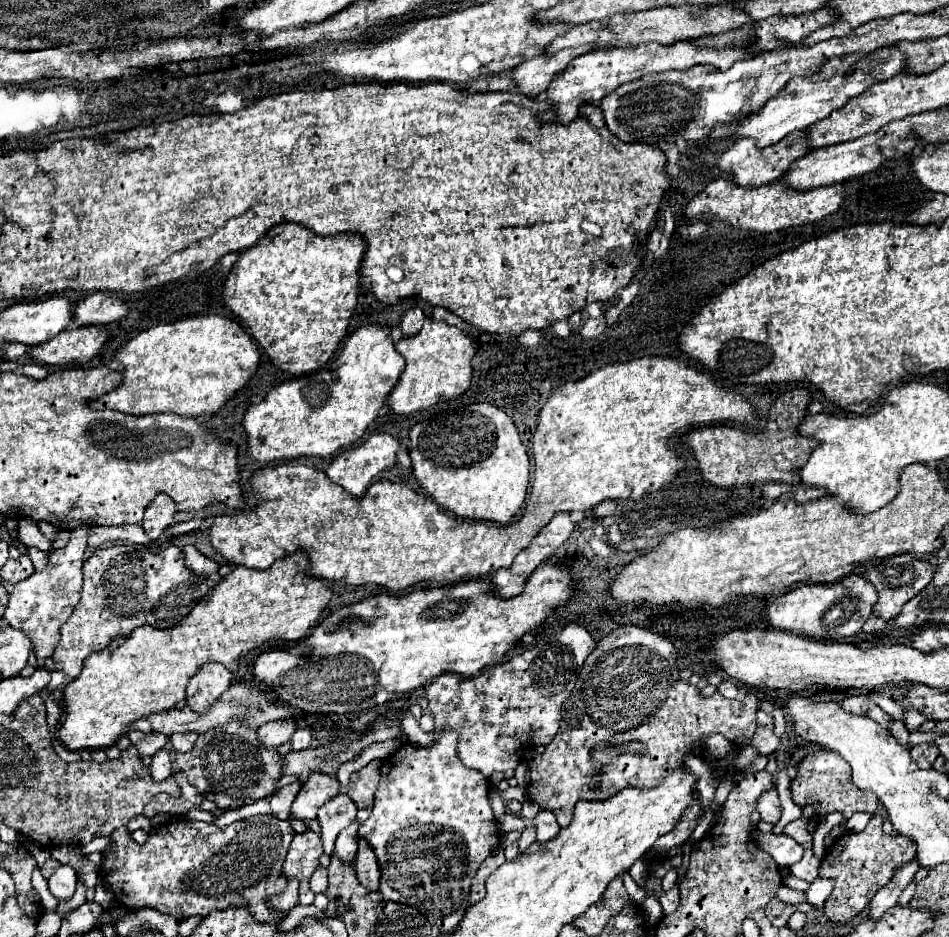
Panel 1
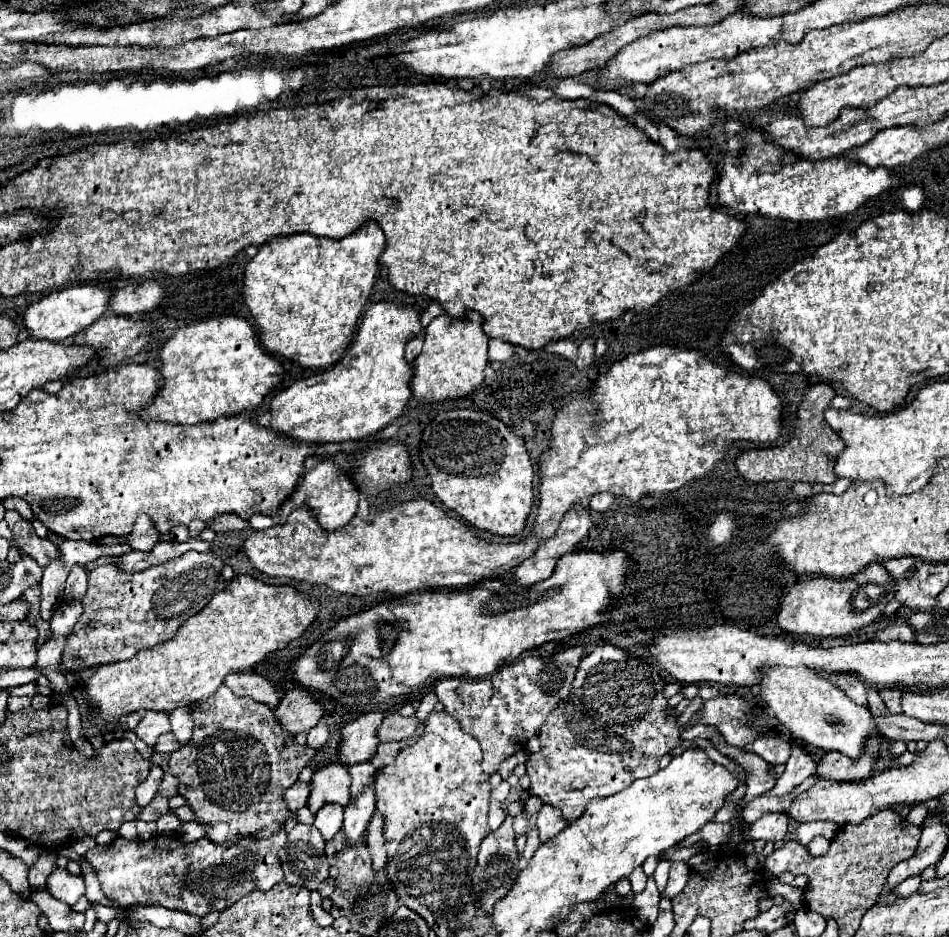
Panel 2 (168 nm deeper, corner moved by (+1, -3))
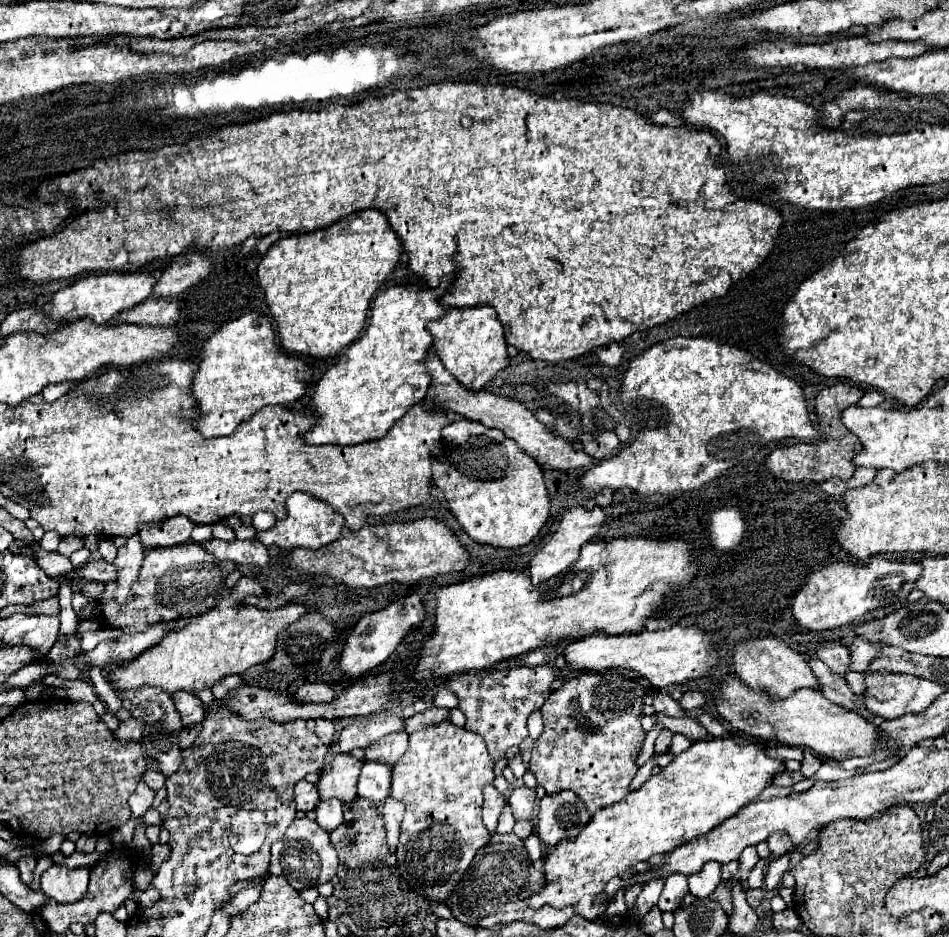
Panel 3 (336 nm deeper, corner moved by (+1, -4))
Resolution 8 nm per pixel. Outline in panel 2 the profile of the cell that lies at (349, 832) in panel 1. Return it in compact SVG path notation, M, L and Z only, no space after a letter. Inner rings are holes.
M371 783L361 793L357 793L355 801L351 801L345 807L343 831L347 835L347 841L355 843L363 837L373 813L375 813L375 785Z

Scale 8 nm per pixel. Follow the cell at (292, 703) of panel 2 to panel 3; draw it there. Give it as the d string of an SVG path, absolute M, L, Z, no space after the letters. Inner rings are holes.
M303 684L291 698L297 704L331 702L333 700L333 690L329 686L325 686L325 684Z

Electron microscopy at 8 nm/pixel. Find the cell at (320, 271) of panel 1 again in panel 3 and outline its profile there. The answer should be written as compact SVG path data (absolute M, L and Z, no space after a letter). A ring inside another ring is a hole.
M361 210L329 228L277 240L263 256L257 276L279 326L281 348L311 358L337 356L363 330L369 302L397 266L399 254L399 238L379 210Z

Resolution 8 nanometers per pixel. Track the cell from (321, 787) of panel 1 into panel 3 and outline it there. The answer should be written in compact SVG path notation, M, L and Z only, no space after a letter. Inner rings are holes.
M337 754L321 772L317 790L319 800L337 798L339 802L351 802L357 796L357 780L363 762L351 754Z

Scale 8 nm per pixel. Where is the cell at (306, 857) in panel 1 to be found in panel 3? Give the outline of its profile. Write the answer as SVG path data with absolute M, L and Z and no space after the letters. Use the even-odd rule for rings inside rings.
M309 818L295 820L287 828L283 840L275 842L271 848L271 874L283 876L297 892L317 888L329 882L335 876L335 872L337 872L337 852L329 842L329 834Z

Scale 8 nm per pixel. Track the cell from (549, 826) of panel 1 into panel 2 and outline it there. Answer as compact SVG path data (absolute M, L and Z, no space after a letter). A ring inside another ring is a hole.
M543 805L537 813L536 827L539 829L541 843L555 837L559 831L563 831L569 825L569 821L563 817L563 813L551 805Z

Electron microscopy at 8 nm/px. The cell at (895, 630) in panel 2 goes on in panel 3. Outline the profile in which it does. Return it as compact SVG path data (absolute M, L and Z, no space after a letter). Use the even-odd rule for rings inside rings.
M857 636L851 644L851 670L853 672L865 672L875 658L881 656L885 644L871 644L871 640L863 640L863 636Z

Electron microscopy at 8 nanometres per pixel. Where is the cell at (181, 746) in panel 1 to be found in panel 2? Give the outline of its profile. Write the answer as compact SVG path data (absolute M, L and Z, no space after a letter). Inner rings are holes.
M179 707L175 711L171 711L169 719L171 719L171 731L175 733L175 737L179 739L181 745L185 745L191 739L191 731L193 731L193 707Z

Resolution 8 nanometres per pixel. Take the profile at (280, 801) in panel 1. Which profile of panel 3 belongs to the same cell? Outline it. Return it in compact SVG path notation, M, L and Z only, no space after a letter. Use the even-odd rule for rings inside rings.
M301 780L299 784L295 784L295 804L297 804L297 810L303 810L303 812L315 810L319 804L317 788L307 780Z

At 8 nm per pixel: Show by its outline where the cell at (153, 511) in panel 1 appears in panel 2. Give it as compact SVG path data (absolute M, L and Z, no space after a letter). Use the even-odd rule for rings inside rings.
M141 515L133 523L133 531L129 533L131 549L151 551L151 547L155 547L157 541L159 541L159 531L155 531L155 525L151 523L151 519L147 519L147 515Z

